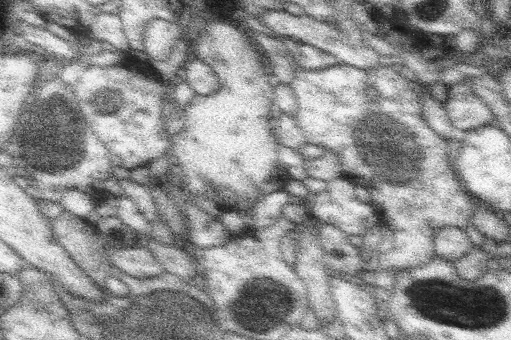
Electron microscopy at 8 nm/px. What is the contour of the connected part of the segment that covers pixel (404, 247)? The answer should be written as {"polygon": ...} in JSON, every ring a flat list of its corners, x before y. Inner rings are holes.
{"polygon":[[336,64,326,70,298,70,296,78,290,82,290,88,294,90,298,106,294,118,308,146,314,144,334,152,342,166,342,178,346,178,352,186,362,186,366,192,370,192,370,206,374,208,378,220,382,220,392,230,392,248,384,256,374,256,368,276,384,268,394,268,396,272,416,270,416,266,424,266,434,258,432,238,436,230,464,230,468,224,472,224,470,220,474,204,466,196,466,186,460,182,454,166,448,160,448,140,428,126,422,114,420,94,410,88,408,80,398,68,380,66,372,70,360,70,352,64],[368,86,374,86,380,98,370,100,366,96]]}

